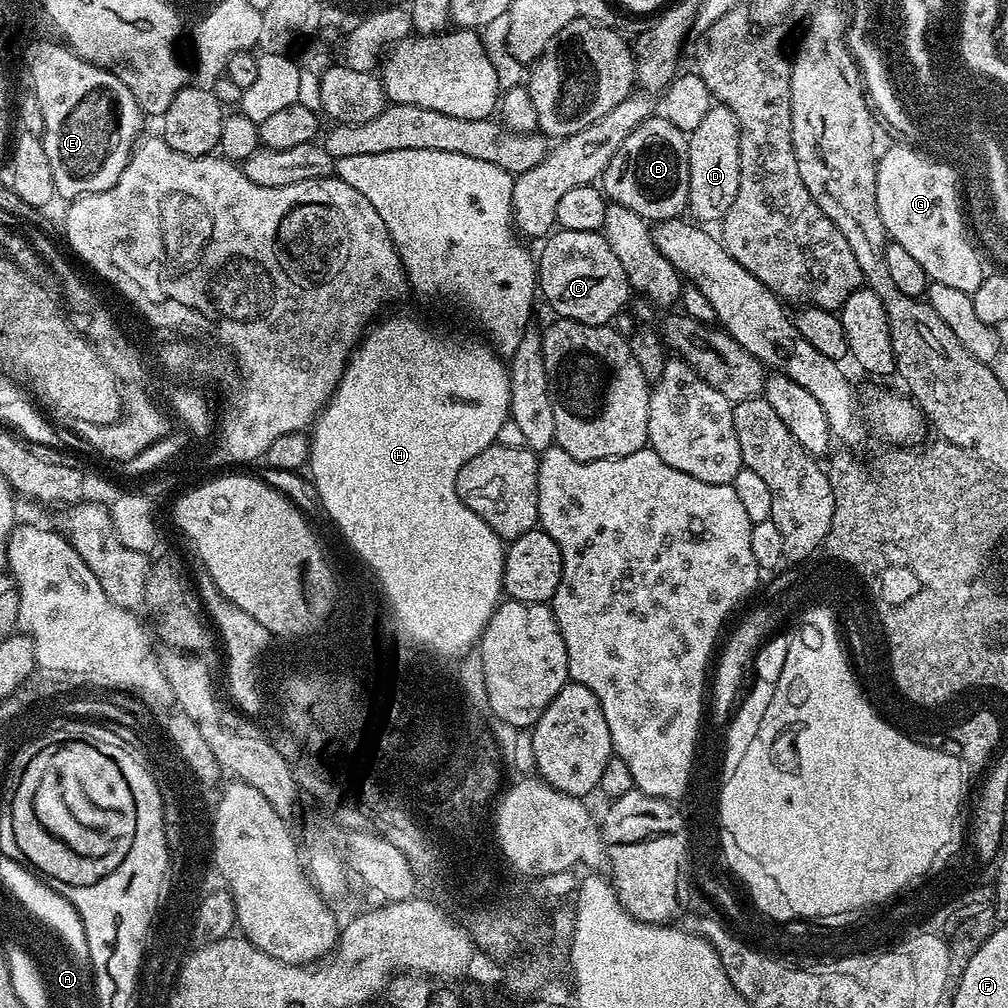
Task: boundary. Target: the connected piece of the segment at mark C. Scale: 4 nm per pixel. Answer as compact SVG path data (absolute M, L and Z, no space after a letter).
M556 230L553 231L543 243L544 242L544 249L541 250L540 256L538 252L538 292L542 297L543 303L545 300L545 302L556 311L555 315L557 317L566 320L577 320L583 324L611 325L613 323L612 319L614 319L623 308L625 311L626 305L629 303L630 295L628 296L628 292L630 293L630 285L628 276L622 270L622 262L618 262L617 256L614 255L614 250L610 250L607 238L600 232L587 232L586 230Z

